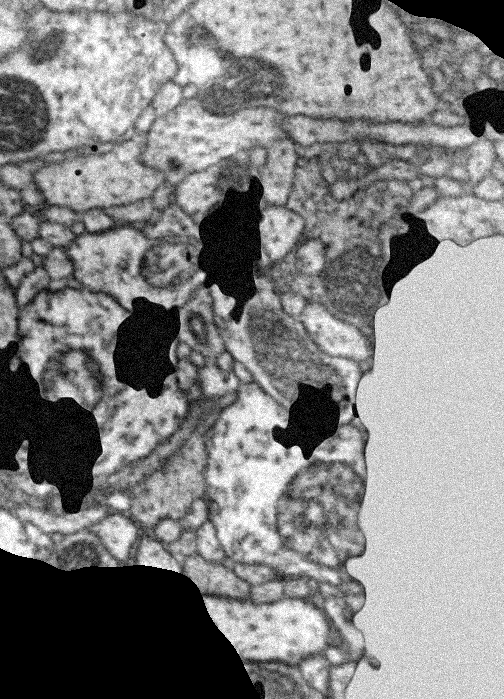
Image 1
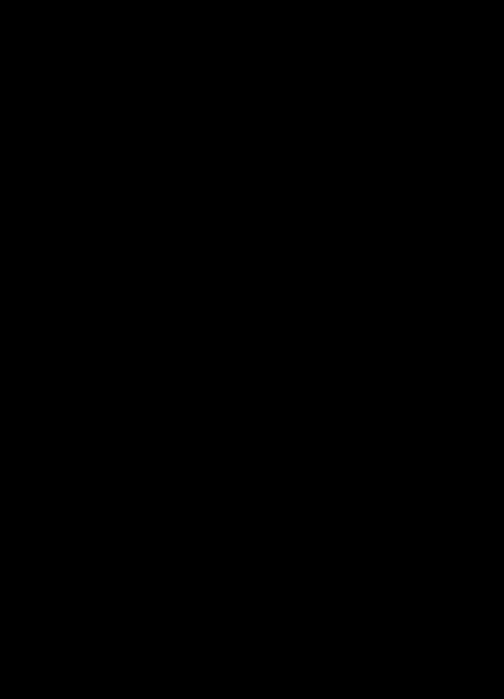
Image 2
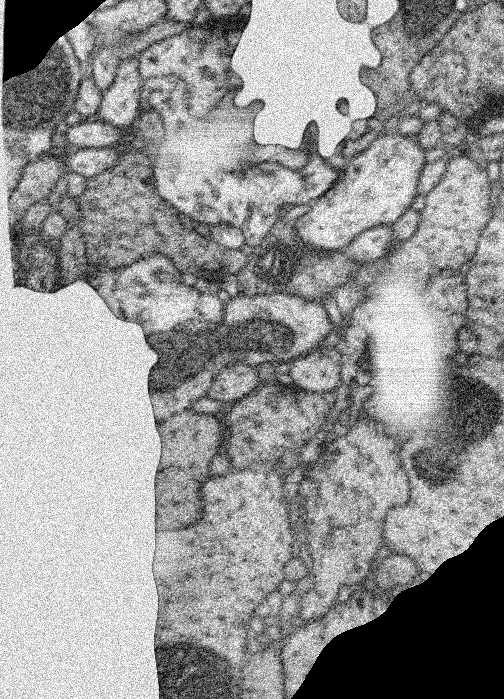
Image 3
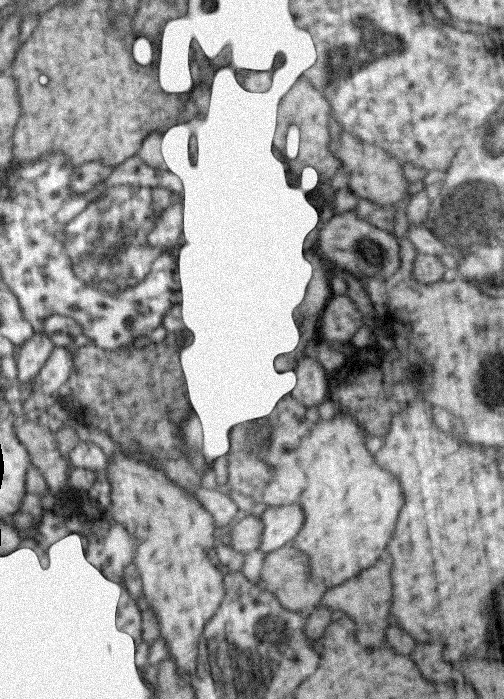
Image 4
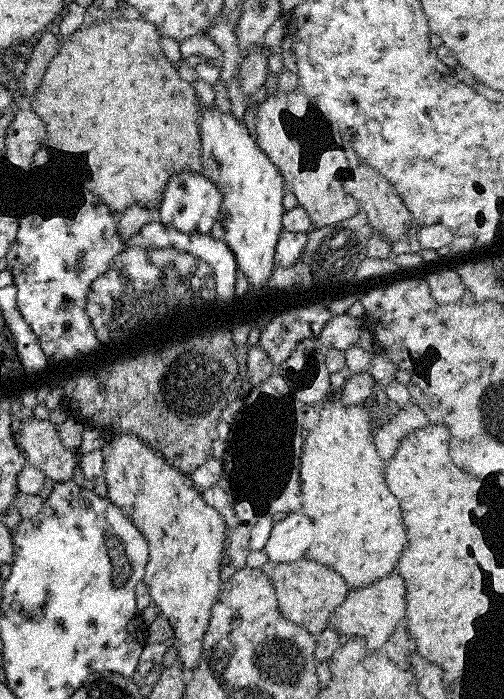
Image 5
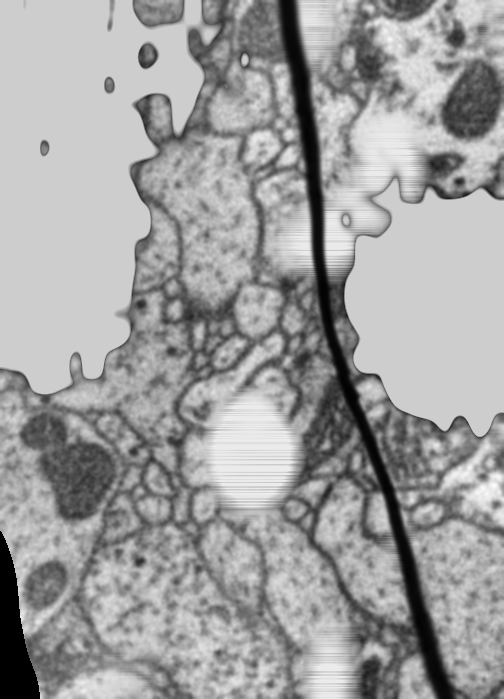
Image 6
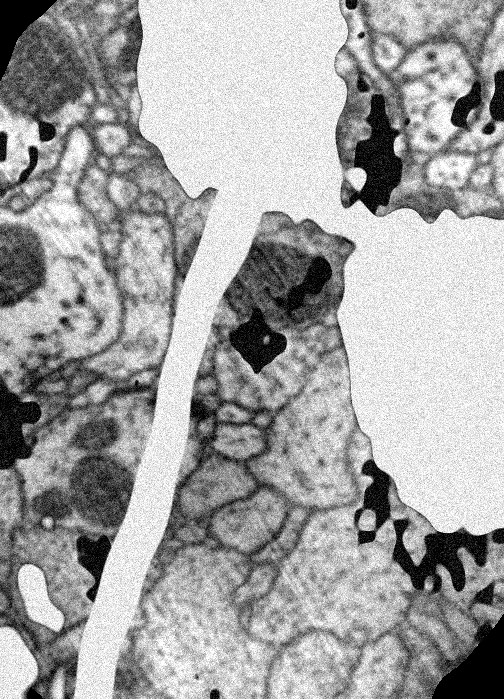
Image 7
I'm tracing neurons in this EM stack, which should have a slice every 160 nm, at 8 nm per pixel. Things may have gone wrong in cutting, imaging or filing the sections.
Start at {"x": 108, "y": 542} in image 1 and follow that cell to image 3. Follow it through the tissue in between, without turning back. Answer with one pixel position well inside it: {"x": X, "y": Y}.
{"x": 120, "y": 100}

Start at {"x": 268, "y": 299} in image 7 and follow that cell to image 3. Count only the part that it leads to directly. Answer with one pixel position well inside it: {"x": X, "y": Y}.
{"x": 126, "y": 219}

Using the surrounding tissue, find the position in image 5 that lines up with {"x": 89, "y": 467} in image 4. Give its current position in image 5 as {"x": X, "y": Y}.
{"x": 90, "y": 480}

